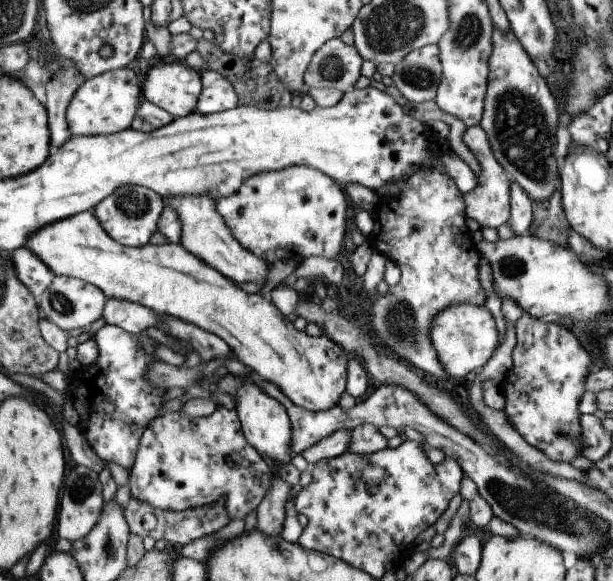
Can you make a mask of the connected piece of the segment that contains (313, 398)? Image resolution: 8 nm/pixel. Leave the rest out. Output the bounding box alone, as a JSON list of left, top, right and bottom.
[23,210,349,413]

